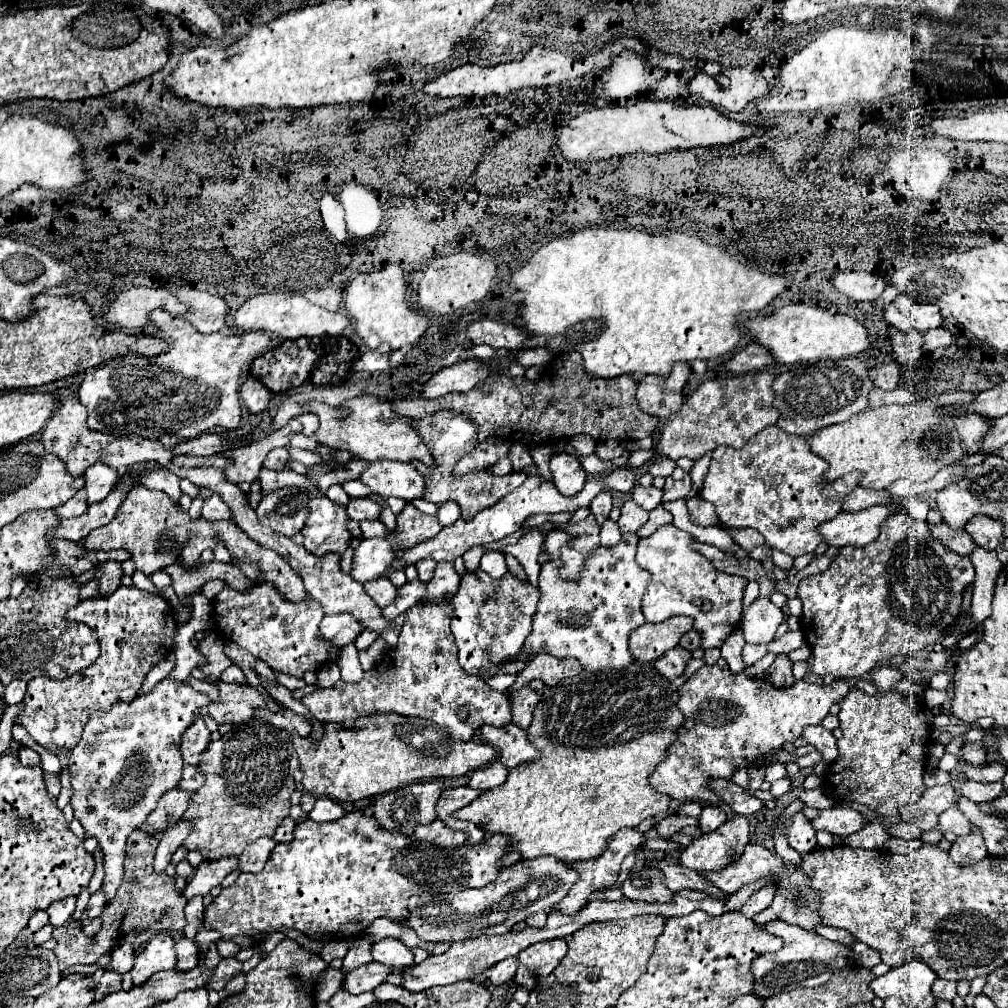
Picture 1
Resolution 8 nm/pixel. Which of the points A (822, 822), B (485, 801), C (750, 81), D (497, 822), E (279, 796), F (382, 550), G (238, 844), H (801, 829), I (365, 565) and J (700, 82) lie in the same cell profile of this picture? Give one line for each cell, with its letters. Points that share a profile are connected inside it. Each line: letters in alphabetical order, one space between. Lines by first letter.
A
B D
C J
E G
F I
H

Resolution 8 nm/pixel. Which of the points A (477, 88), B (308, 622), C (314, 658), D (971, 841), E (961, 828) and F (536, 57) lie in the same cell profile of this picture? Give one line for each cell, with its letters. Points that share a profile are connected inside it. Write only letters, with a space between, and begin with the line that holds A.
A F
B C
D
E

